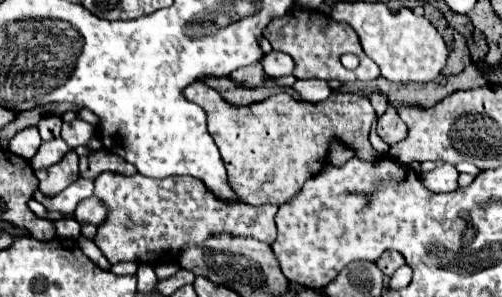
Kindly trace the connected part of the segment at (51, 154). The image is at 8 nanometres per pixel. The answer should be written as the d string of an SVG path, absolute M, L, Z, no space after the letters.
M57 138L57 140L49 140L49 142L43 142L39 152L33 156L33 164L35 168L45 168L45 166L51 166L51 164L57 164L67 152L71 152L71 148L67 148L67 144Z

